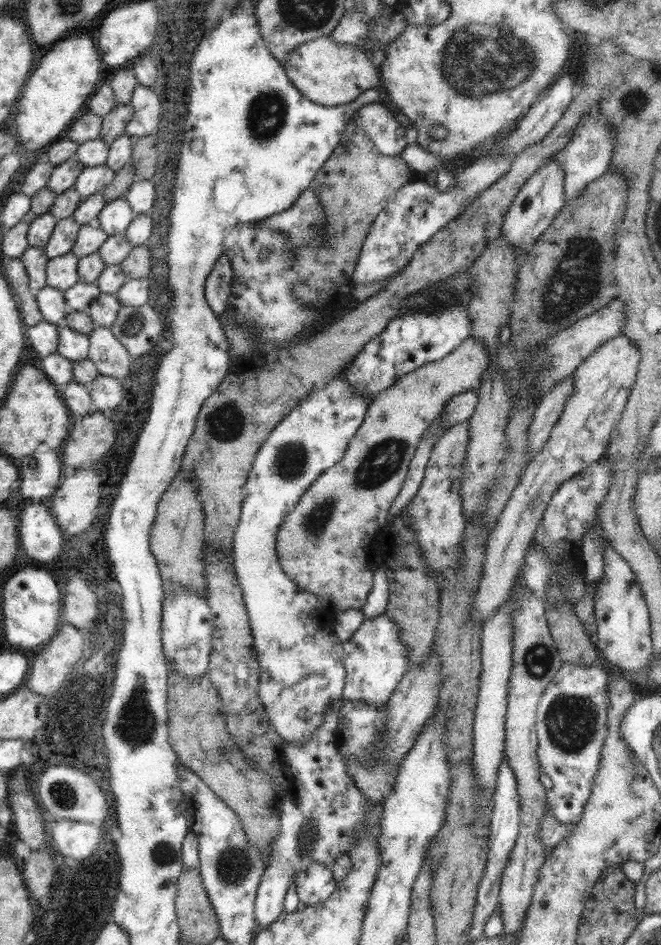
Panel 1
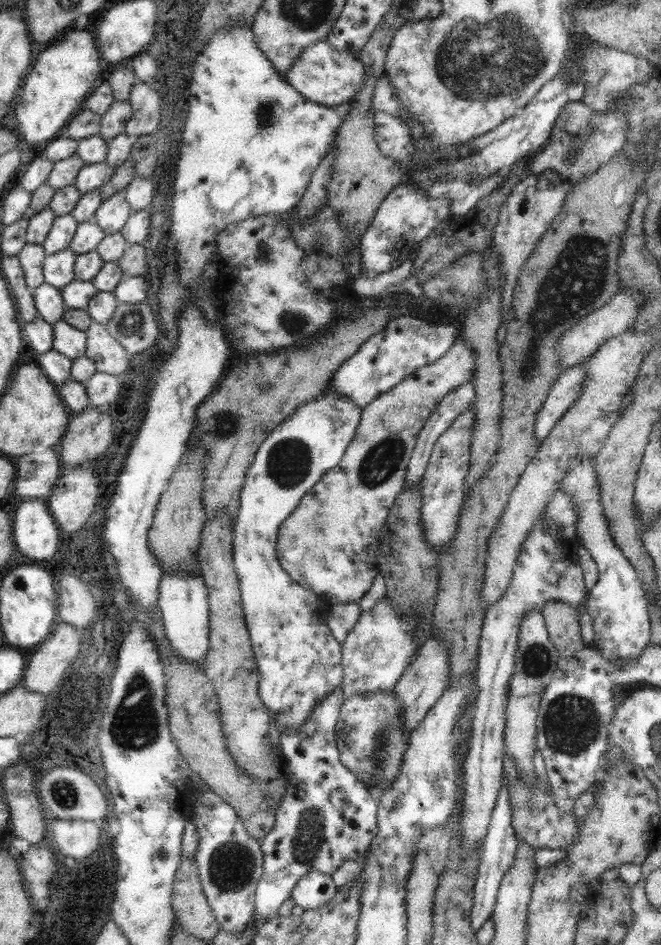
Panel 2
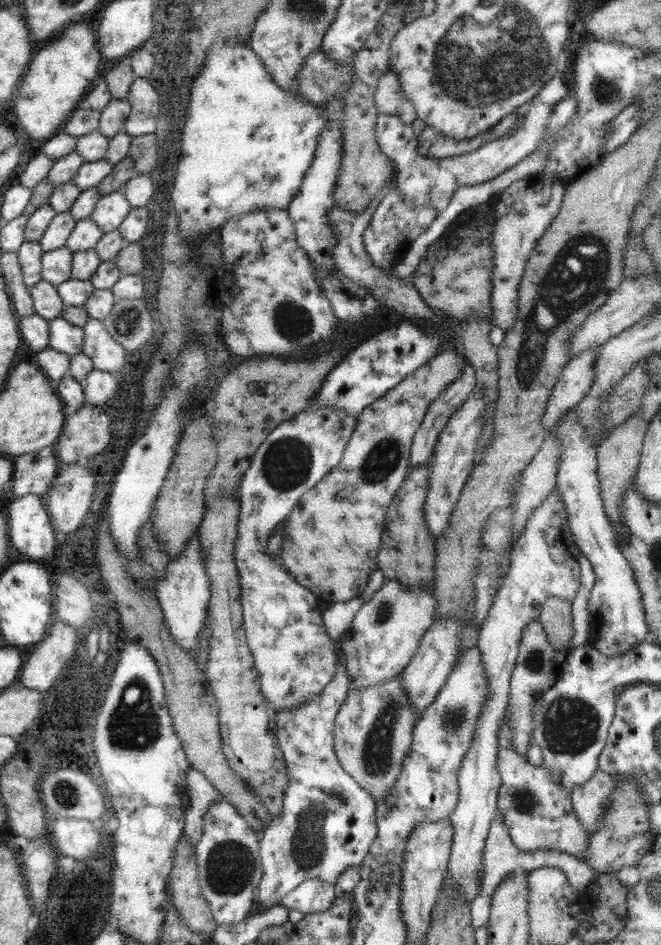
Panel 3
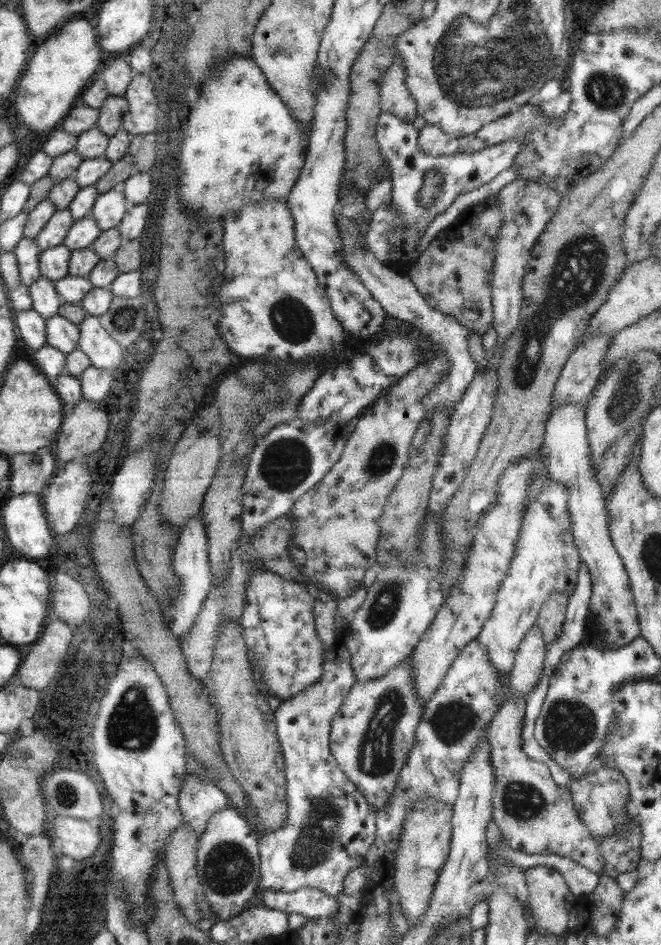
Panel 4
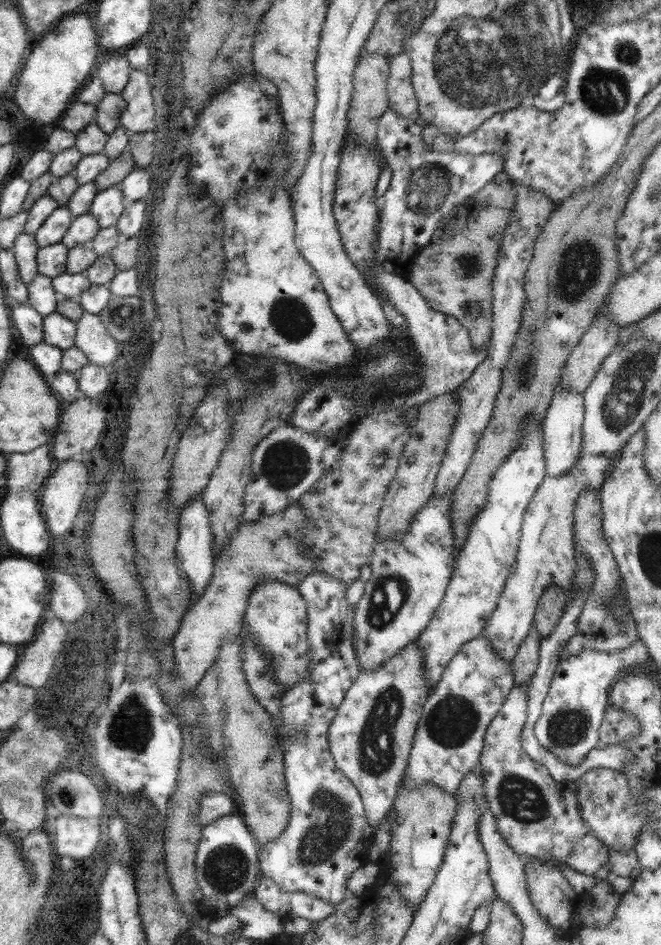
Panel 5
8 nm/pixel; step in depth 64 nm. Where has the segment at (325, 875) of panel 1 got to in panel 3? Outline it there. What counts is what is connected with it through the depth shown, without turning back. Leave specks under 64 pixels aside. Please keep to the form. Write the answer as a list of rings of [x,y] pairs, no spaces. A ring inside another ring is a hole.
[[[307,878],[279,900],[279,904],[290,911],[299,910],[304,914],[324,912],[333,905],[333,900],[338,894],[334,884],[324,882],[321,878]]]

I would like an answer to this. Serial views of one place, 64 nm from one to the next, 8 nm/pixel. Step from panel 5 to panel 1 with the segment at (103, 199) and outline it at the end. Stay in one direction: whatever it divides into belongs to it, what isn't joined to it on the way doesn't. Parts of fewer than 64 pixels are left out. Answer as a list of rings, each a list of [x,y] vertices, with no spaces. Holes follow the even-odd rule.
[[[120,196],[104,205],[97,216],[97,225],[106,232],[108,237],[124,235],[136,215],[137,213],[130,208],[124,196]]]

